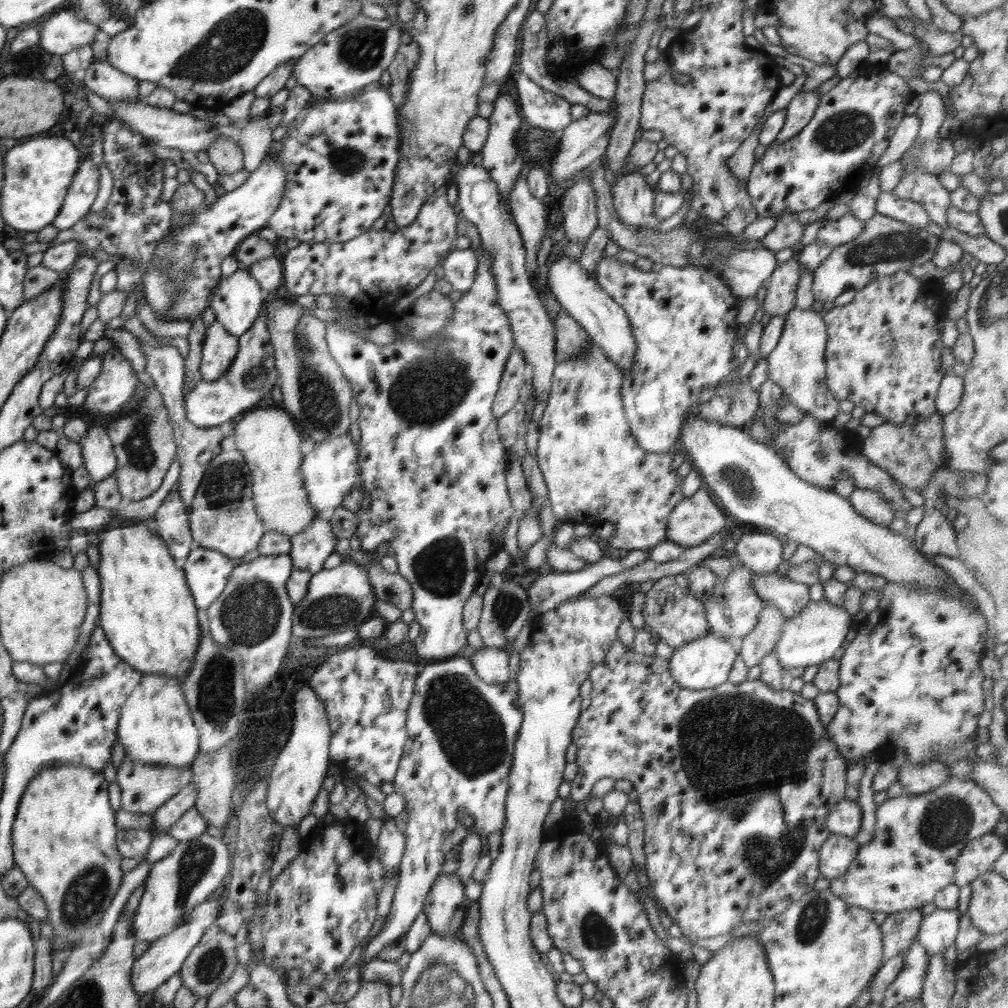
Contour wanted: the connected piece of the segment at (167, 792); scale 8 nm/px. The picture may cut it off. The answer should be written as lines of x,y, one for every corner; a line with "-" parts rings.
125,756
116,774
117,784
121,788
121,808
128,812
151,814
188,785
192,774
191,768
136,764

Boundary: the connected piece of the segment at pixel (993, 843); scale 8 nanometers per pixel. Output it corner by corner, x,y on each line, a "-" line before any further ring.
992,832
968,841
955,862
956,870
952,883
959,888
971,884
976,876
990,871
998,857
1006,850
1004,838

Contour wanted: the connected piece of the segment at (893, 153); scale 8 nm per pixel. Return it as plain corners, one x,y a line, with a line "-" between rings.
911,109
905,118
898,124
896,132
892,135
888,147
878,161
878,167
881,168
894,161
908,150
908,148
916,140
918,130
920,129
920,120
915,116

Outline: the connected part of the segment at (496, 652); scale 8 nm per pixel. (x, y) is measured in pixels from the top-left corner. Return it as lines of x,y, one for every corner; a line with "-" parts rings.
485,647
471,655
470,660
476,674
486,682
486,684
507,683
514,675
514,672
509,666
509,655
505,649

